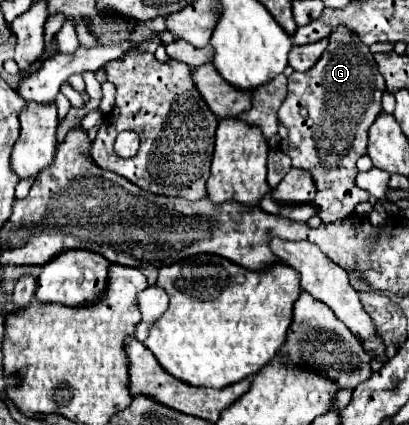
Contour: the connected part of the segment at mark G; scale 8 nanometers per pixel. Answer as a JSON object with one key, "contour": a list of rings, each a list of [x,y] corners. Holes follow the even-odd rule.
{"contour":[[[337,26],[331,32],[329,46],[313,68],[289,76],[289,94],[279,108],[279,122],[289,130],[287,140],[281,142],[281,150],[293,160],[295,168],[311,172],[317,184],[313,202],[319,206],[323,222],[347,218],[359,202],[367,202],[369,198],[355,184],[355,164],[367,154],[367,130],[381,112],[383,92],[385,80],[375,68],[373,54],[345,26]],[[299,108],[307,108],[307,118],[299,116]]]}

